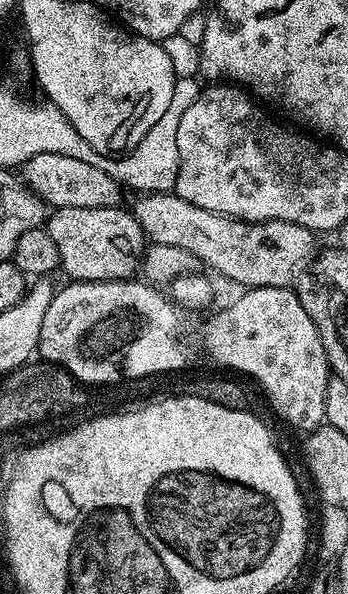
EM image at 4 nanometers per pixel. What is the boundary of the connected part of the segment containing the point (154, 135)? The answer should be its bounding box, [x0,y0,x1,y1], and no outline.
[98,77,201,194]

